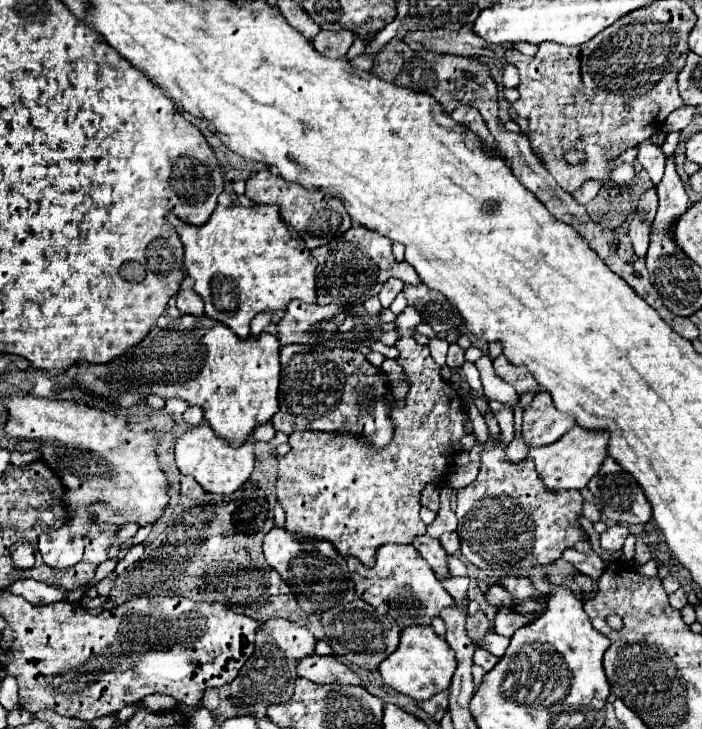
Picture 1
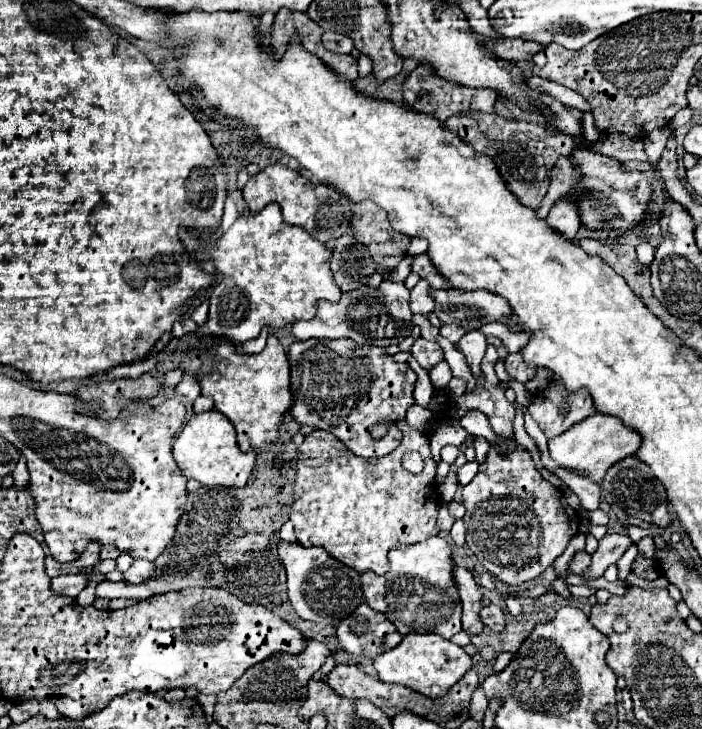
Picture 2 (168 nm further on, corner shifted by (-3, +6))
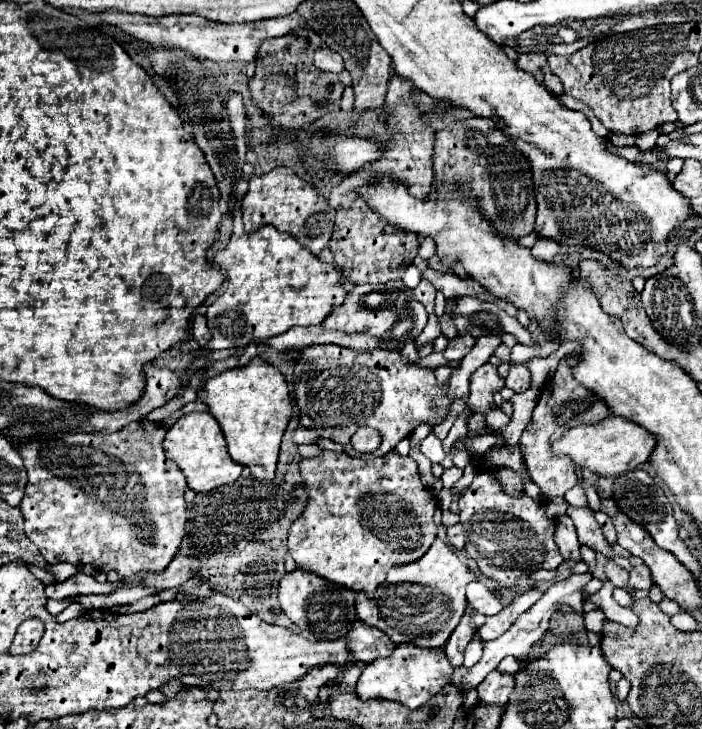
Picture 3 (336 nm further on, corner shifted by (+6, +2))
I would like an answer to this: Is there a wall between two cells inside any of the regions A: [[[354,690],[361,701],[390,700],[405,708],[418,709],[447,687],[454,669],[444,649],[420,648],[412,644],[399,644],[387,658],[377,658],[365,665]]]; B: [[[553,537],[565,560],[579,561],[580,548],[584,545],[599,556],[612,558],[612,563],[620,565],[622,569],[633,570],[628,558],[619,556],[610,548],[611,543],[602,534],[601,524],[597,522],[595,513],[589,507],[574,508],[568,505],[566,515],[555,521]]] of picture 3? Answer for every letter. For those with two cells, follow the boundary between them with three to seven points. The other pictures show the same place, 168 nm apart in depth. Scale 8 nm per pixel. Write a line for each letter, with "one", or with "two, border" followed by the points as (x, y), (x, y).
A: one
B: two, border (566, 515), (572, 521), (577, 540), (581, 544)

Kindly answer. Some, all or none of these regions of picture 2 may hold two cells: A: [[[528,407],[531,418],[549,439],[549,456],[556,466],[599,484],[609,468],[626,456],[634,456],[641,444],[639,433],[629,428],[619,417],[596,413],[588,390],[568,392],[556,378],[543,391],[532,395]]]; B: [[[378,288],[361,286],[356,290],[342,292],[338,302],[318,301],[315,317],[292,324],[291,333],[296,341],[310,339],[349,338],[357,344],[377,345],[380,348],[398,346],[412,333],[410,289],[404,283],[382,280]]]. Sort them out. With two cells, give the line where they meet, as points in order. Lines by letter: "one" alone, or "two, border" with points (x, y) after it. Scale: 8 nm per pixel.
A: two, border (596, 413), (588, 415), (562, 434), (556, 435), (549, 440)
B: one

